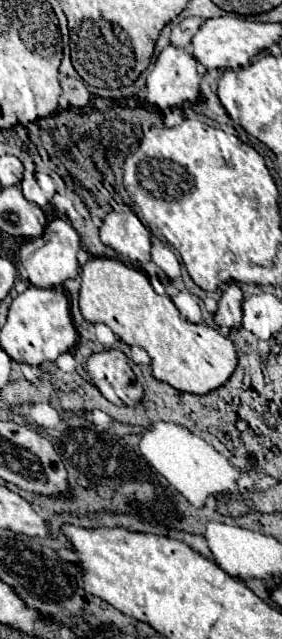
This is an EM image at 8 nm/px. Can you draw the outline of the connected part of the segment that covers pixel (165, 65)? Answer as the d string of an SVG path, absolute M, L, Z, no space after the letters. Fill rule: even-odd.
M165 46L163 52L157 56L155 60L155 68L147 78L147 102L151 106L157 106L159 110L167 110L173 106L183 104L185 100L195 102L199 96L199 82L201 76L197 72L197 60L185 52L183 48L175 48L175 46Z

